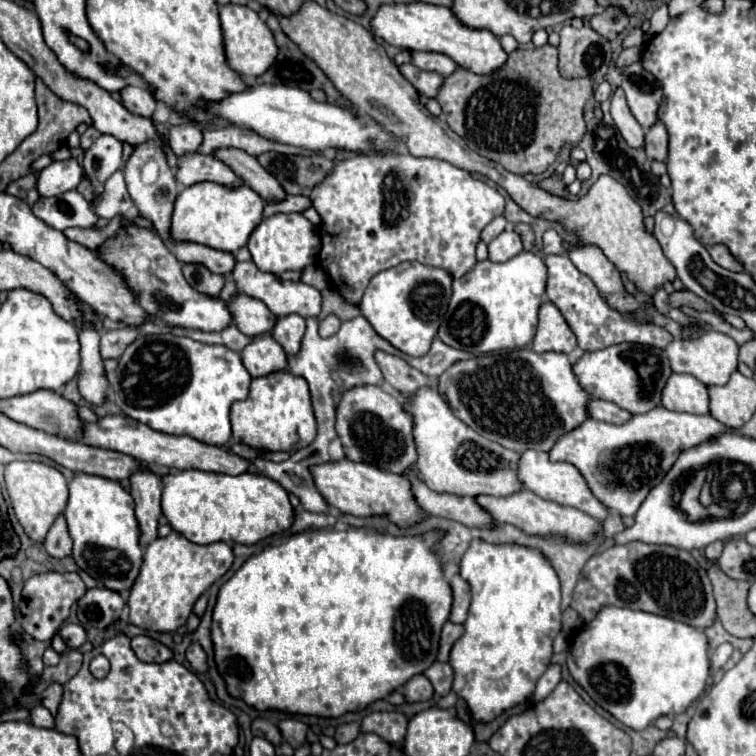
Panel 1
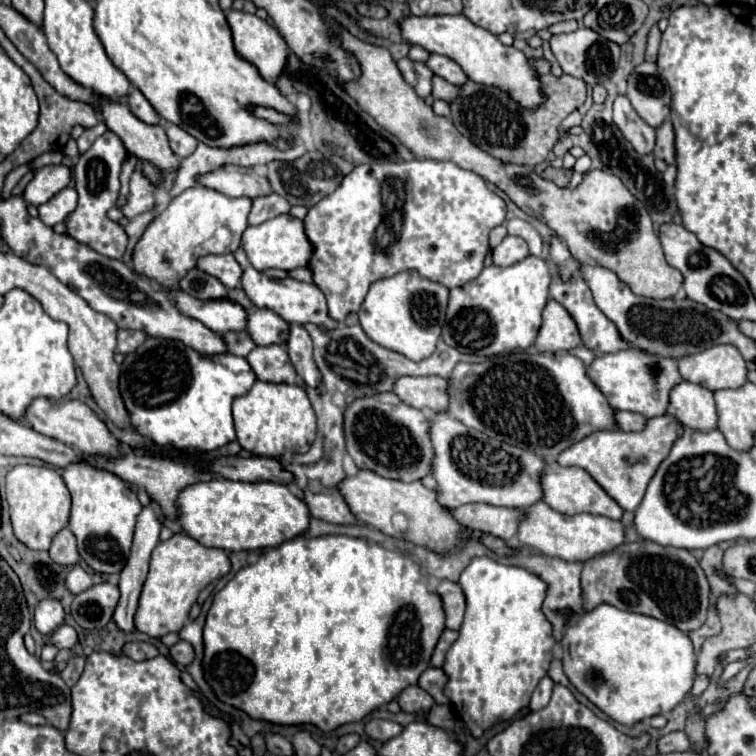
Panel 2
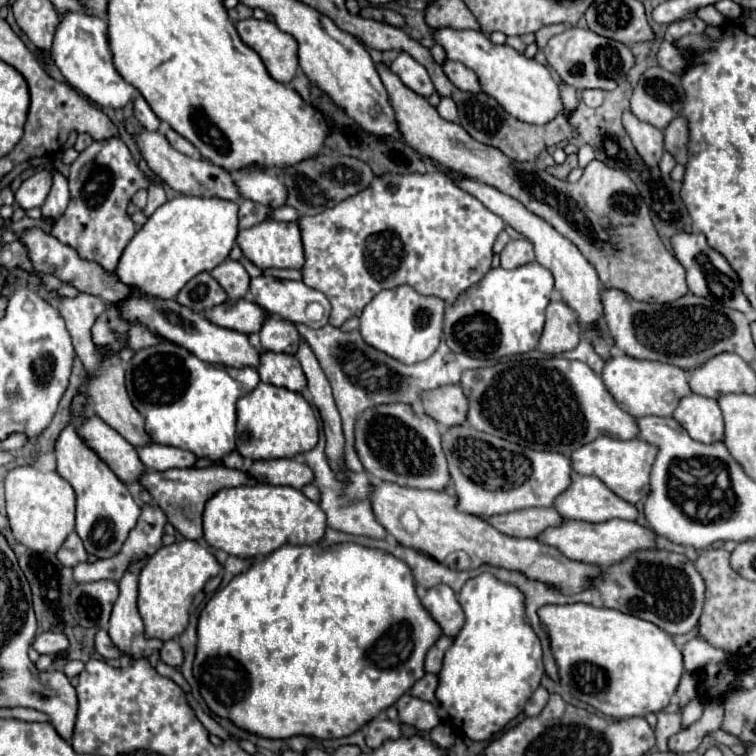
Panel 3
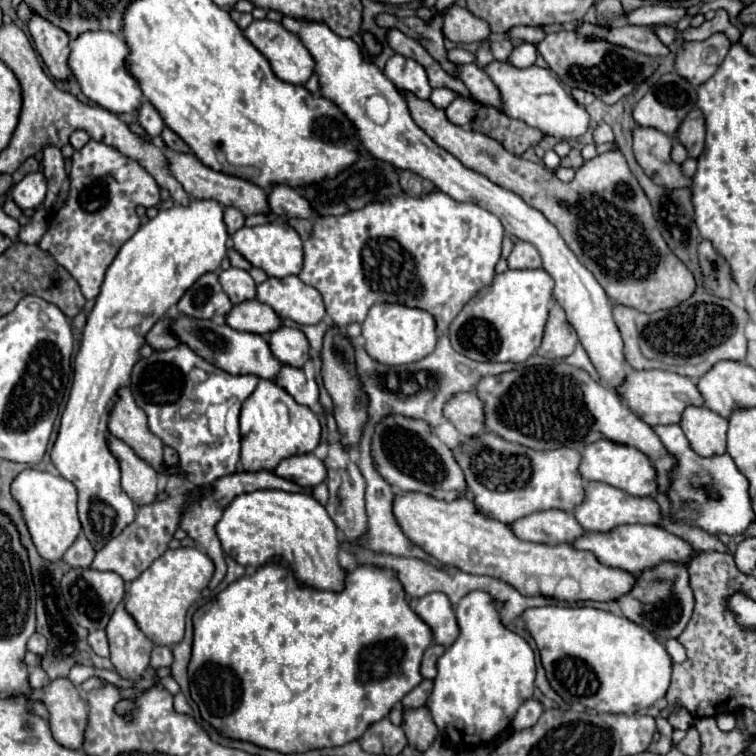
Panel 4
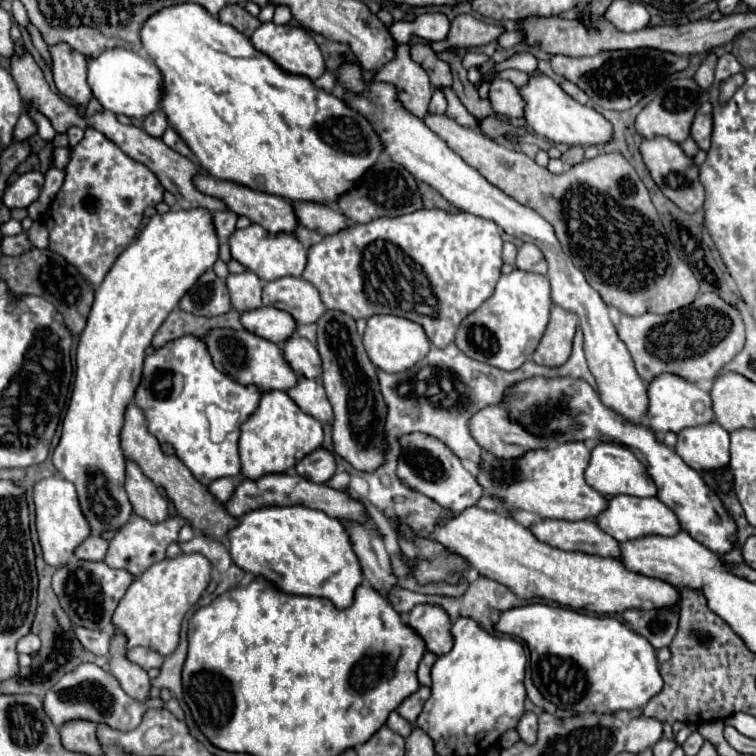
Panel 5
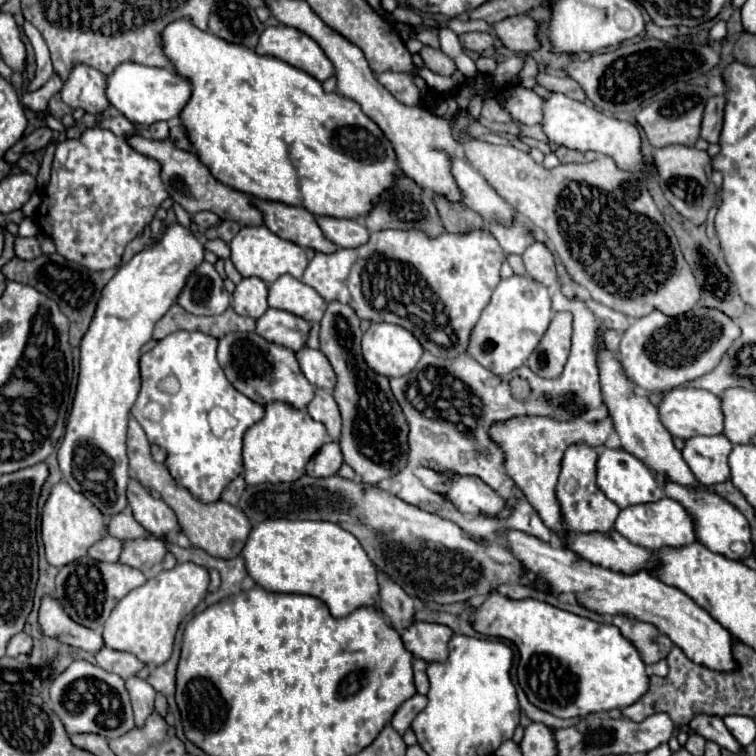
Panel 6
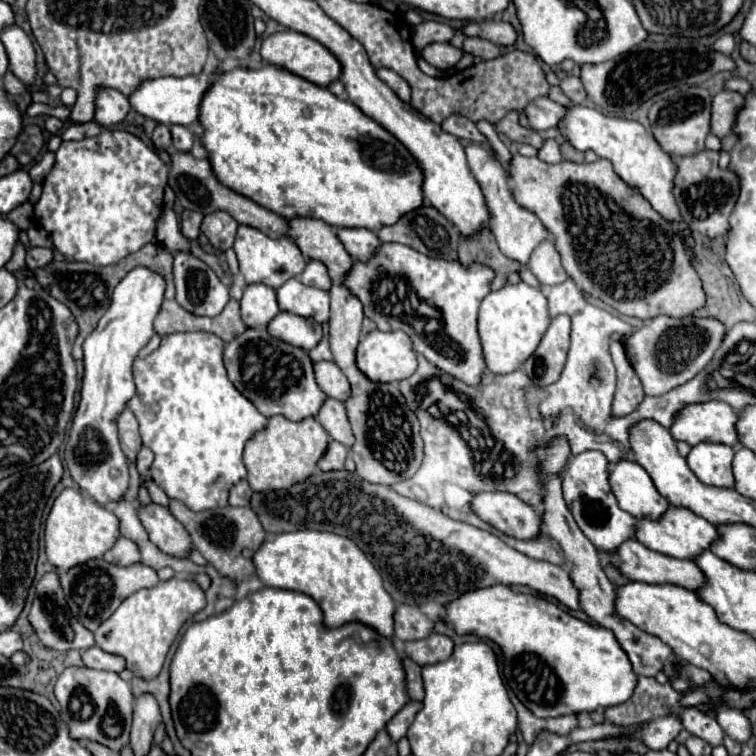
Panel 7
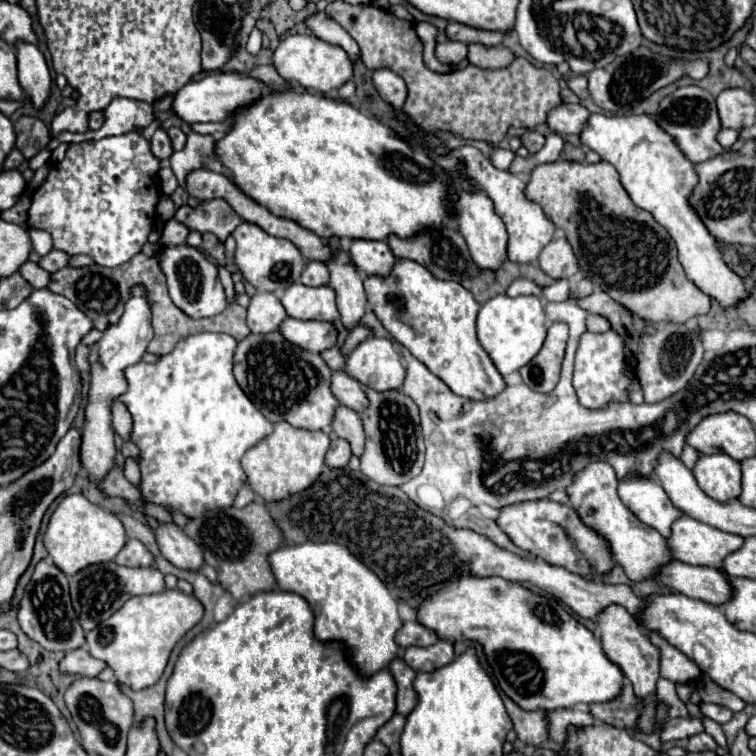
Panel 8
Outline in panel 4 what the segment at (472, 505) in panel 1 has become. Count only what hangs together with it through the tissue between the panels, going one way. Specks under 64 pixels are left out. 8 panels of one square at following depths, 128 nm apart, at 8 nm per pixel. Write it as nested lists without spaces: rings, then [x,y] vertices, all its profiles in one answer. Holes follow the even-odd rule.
[[[544,510],[528,514],[520,520],[508,524],[520,540],[542,542],[542,544],[562,544],[572,542],[580,534],[582,526],[572,518],[572,514],[562,510]]]

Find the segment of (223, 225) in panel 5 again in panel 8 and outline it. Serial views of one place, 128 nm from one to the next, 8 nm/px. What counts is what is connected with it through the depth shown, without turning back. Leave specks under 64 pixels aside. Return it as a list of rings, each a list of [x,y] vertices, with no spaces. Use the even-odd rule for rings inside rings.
[[[168,220],[164,224],[164,230],[162,230],[162,238],[160,238],[160,246],[178,246],[178,244],[184,244],[186,238],[190,234],[190,228],[178,220]]]

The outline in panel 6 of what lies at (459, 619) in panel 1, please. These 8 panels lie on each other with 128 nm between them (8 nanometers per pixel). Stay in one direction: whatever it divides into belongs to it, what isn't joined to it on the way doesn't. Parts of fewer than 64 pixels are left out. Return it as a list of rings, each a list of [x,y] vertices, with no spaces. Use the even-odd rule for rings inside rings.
[[[412,622],[402,632],[402,642],[416,658],[424,658],[426,662],[444,662],[444,658],[448,658],[450,636],[452,630],[444,624]]]

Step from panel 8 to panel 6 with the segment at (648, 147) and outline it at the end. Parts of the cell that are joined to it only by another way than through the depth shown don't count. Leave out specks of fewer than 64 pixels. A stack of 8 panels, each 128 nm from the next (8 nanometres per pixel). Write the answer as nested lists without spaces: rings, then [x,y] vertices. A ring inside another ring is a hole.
[[[550,92],[548,98],[544,98],[542,104],[542,122],[540,122],[544,134],[550,142],[558,146],[566,146],[580,152],[600,152],[616,160],[616,164],[622,170],[638,170],[642,168],[642,154],[640,154],[640,134],[634,124],[610,118],[592,106],[572,100],[560,92]]]

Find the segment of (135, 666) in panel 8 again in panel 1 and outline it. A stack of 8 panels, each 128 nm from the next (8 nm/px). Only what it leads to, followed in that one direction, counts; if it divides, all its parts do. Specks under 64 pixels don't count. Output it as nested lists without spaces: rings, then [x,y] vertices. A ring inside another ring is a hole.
[[[170,532],[166,538],[152,540],[144,550],[144,564],[142,564],[140,576],[136,578],[136,586],[132,586],[128,594],[126,604],[128,604],[130,624],[144,630],[152,630],[152,632],[176,632],[180,626],[186,624],[188,616],[192,614],[192,606],[200,598],[200,594],[206,592],[218,578],[222,578],[228,572],[228,568],[232,566],[232,560],[234,560],[232,546],[226,542],[200,546],[186,540],[182,534],[176,534],[176,532]]]

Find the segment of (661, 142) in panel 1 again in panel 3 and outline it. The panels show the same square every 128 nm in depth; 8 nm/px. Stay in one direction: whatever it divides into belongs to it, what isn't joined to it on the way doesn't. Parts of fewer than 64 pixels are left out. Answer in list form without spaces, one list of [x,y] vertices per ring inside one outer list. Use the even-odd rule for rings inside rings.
[[[674,118],[668,128],[664,130],[664,150],[674,156],[678,164],[684,164],[688,160],[688,128],[684,118]]]

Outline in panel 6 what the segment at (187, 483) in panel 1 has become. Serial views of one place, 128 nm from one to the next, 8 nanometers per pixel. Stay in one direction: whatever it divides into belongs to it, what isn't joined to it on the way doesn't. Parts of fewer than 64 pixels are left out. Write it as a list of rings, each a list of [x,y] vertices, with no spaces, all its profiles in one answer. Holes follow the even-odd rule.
[[[264,520],[256,526],[252,526],[244,548],[242,558],[246,572],[266,590],[270,592],[292,592],[292,594],[308,594],[314,598],[320,598],[328,604],[334,618],[348,616],[352,610],[360,606],[374,604],[372,594],[376,594],[376,568],[370,562],[370,558],[364,554],[364,548],[360,542],[348,534],[348,530],[340,528],[334,522],[316,522],[316,520]]]

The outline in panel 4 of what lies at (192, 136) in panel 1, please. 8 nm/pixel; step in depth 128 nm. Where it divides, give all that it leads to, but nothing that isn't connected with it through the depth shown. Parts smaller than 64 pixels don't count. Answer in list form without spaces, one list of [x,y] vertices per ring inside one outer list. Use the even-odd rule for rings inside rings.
[[[164,128],[164,130],[162,130],[162,140],[164,140],[164,144],[166,144],[168,148],[172,148],[172,150],[176,150],[176,152],[184,152],[184,154],[190,154],[190,152],[192,152],[190,146],[188,146],[178,134],[174,134],[170,128]]]

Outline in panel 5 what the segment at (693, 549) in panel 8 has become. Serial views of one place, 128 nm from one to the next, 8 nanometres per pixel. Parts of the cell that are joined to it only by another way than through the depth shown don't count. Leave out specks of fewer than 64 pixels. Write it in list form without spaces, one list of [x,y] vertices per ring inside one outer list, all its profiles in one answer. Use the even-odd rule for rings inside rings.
[[[626,494],[612,496],[608,498],[606,510],[602,510],[594,518],[594,522],[618,542],[624,542],[624,538],[640,538],[640,534],[678,534],[682,530],[676,514],[672,514],[672,510],[664,506],[656,496],[654,498],[636,498]]]

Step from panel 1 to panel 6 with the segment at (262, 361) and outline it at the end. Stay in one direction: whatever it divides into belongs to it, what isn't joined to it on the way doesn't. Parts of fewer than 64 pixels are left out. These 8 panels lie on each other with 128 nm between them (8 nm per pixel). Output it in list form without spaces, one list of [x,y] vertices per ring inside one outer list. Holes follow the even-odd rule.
[[[316,388],[314,398],[306,406],[306,410],[316,422],[322,422],[326,426],[328,434],[338,442],[338,436],[340,436],[340,410],[338,410],[338,406],[332,398],[332,392],[324,390],[324,388]]]

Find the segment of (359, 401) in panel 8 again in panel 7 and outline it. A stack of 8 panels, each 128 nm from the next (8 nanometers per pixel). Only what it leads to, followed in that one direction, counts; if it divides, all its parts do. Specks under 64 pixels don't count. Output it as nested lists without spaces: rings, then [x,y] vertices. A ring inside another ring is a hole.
[[[318,360],[318,362],[312,362],[312,366],[314,366],[316,384],[322,388],[326,396],[336,400],[348,398],[348,380],[344,378],[344,372],[334,362]]]

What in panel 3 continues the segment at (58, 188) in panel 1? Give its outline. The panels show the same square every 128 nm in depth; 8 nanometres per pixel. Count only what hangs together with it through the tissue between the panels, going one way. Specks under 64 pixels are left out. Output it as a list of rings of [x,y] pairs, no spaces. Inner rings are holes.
[[[38,170],[28,180],[22,182],[22,186],[16,192],[16,202],[24,208],[40,208],[52,188],[52,172],[50,170]]]

